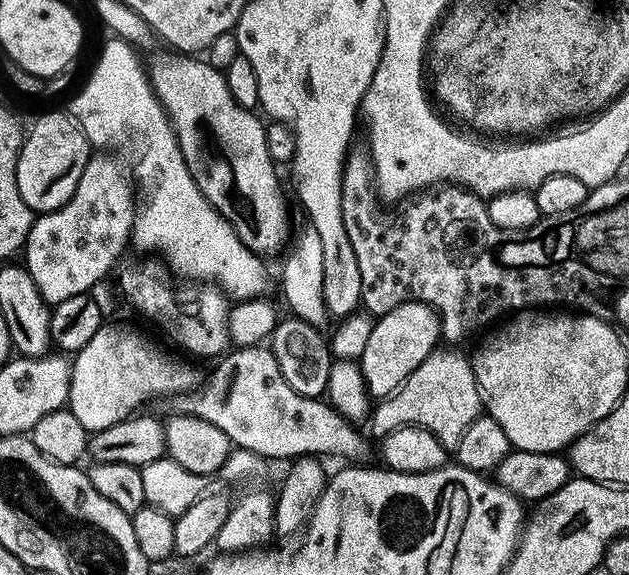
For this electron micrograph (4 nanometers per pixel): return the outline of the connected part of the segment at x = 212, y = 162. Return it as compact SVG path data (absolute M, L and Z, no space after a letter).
M177 51L165 52L169 53L149 57L149 84L165 108L199 191L203 191L221 218L231 223L235 235L252 253L280 254L291 237L289 209L277 182L278 166L268 153L266 122L257 118L254 110L235 103L224 72L211 67L208 60Z

